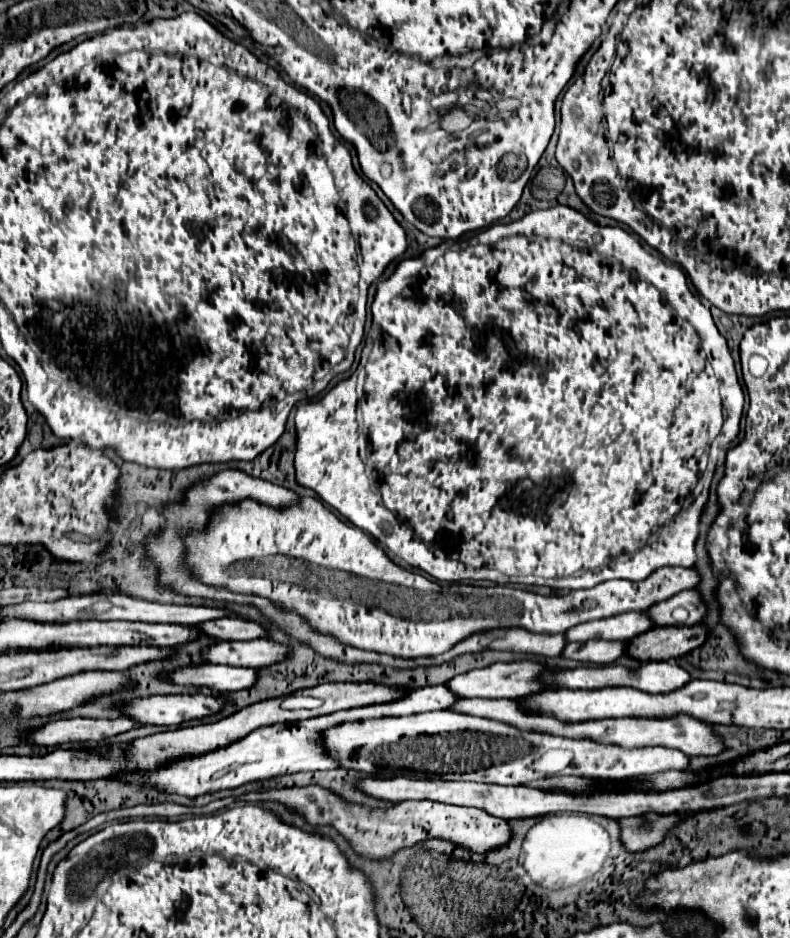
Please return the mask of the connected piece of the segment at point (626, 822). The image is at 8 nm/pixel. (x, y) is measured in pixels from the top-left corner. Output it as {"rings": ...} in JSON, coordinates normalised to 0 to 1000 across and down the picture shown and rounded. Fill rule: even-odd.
{"rings":[[[818,866],[813,870],[785,872],[785,898],[795,908],[815,908],[841,898],[843,889],[858,881],[868,870],[858,868],[828,868]],[[861,874],[861,876],[858,876]]]}

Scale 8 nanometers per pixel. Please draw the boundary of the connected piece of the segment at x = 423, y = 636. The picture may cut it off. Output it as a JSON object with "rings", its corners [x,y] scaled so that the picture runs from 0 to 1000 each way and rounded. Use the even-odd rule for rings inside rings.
{"rings":[[[380,531],[380,537],[365,544],[347,544],[339,539],[329,539],[319,533],[306,533],[299,539],[286,539],[271,546],[261,569],[251,567],[235,574],[235,584],[235,603],[258,623],[286,625],[294,631],[304,633],[334,635],[354,644],[357,648],[375,650],[400,672],[428,678],[428,682],[433,682],[433,687],[438,689],[473,693],[504,701],[552,699],[570,693],[577,684],[587,682],[590,678],[623,670],[661,667],[673,674],[706,676],[737,663],[759,661],[800,650],[820,650],[823,646],[841,642],[863,629],[876,629],[886,623],[886,612],[881,610],[881,606],[838,606],[813,620],[767,618],[747,629],[727,629],[716,635],[681,635],[643,625],[557,625],[537,616],[534,612],[524,612],[501,603],[484,588],[484,584],[478,584],[458,565],[433,559],[400,531]]]}

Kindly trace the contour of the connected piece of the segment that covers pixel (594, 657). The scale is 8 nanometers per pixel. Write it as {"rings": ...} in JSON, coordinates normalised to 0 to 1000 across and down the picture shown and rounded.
{"rings":[[[744,682],[744,684],[722,684],[714,691],[714,699],[734,706],[749,708],[775,708],[792,697],[795,684],[767,684],[767,682]]]}

